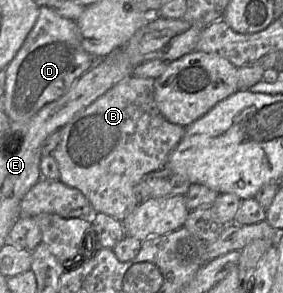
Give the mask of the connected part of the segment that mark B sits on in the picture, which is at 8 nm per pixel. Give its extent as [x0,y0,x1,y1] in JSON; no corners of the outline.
[51,76,185,221]

